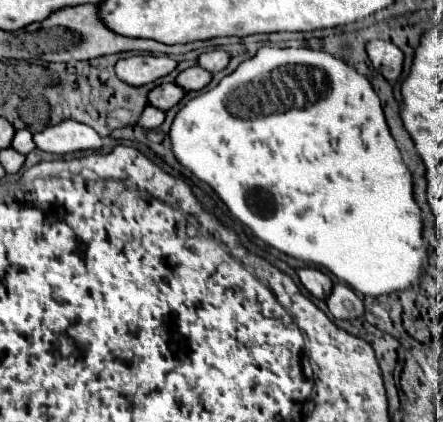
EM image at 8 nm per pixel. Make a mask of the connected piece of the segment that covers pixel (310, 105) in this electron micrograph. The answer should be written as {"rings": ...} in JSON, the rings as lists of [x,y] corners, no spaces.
{"rings":[[[263,46],[213,90],[179,110],[171,126],[171,144],[177,160],[207,182],[231,214],[273,248],[323,266],[367,296],[405,290],[419,282],[427,250],[409,170],[389,132],[379,96],[369,80],[343,60],[304,47]]]}

